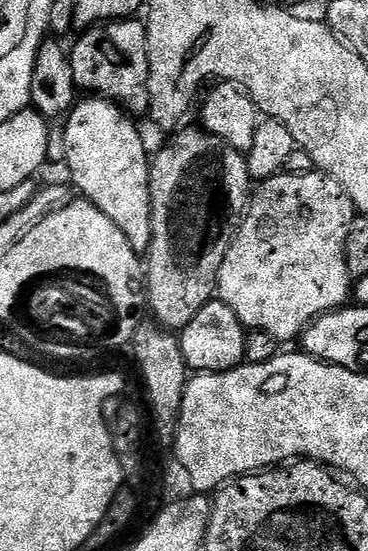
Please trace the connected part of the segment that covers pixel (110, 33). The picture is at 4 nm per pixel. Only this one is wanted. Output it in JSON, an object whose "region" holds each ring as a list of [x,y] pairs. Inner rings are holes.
{"region":[[[128,18],[125,20],[109,20],[105,24],[97,24],[94,28],[86,29],[83,36],[75,45],[70,45],[69,55],[73,66],[73,78],[76,89],[94,94],[104,100],[113,100],[120,108],[128,113],[146,113],[151,106],[149,98],[149,54],[147,53],[147,25],[142,19]]]}

